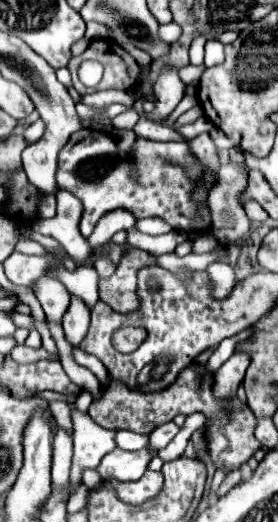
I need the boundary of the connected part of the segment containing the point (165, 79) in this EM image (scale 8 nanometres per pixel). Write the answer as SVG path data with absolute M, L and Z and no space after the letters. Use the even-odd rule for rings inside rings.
M164 69L162 75L158 77L156 85L154 85L154 111L146 113L146 117L152 123L162 125L170 113L176 109L176 105L182 101L184 97L184 83L178 77L176 69Z

